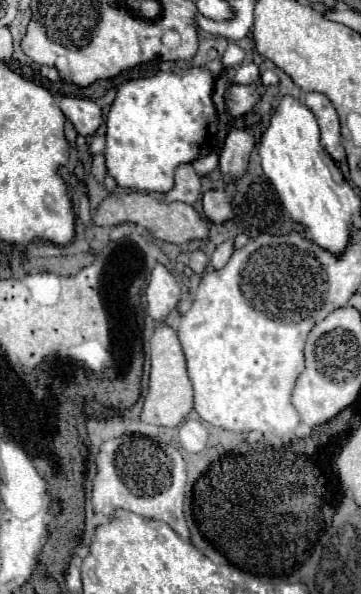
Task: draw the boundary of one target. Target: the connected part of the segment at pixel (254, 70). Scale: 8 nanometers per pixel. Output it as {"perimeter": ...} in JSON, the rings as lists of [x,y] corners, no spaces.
{"perimeter":[[[251,62],[251,64],[241,64],[237,70],[235,70],[235,76],[231,82],[235,84],[253,84],[259,80],[259,68]]]}

